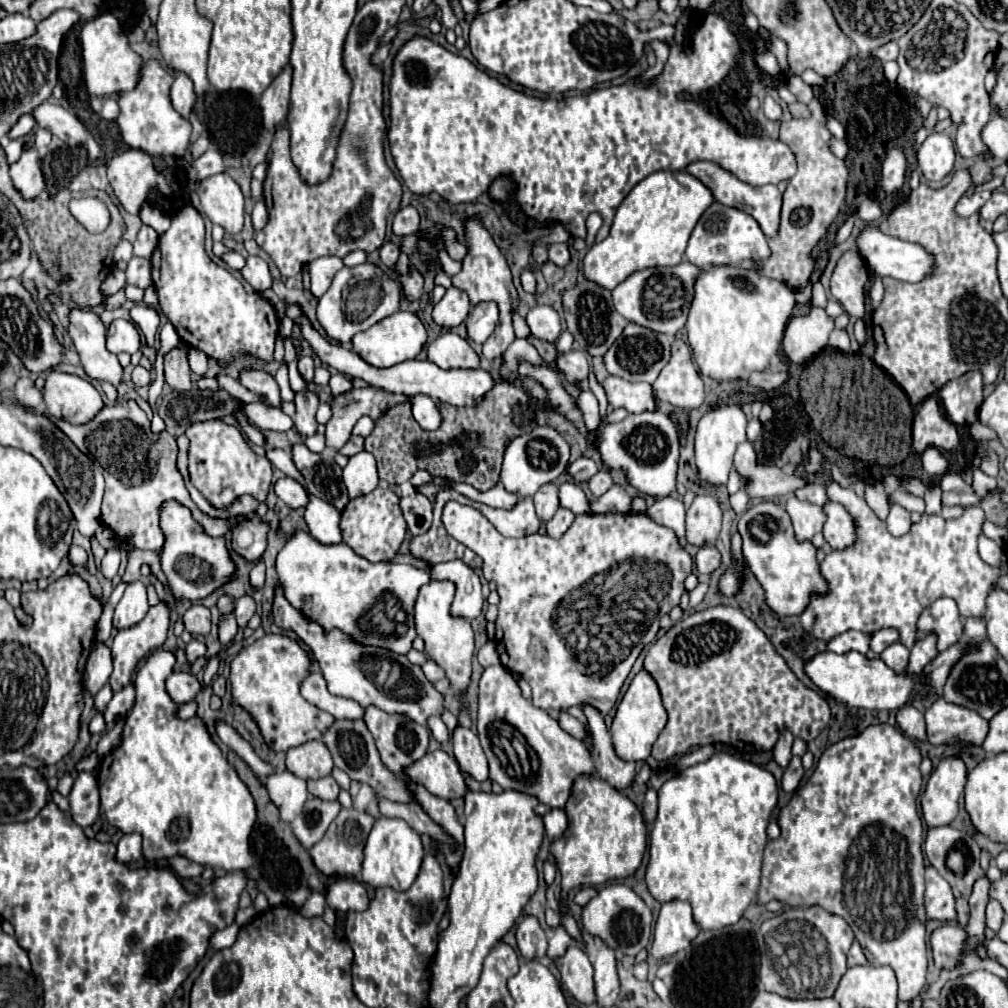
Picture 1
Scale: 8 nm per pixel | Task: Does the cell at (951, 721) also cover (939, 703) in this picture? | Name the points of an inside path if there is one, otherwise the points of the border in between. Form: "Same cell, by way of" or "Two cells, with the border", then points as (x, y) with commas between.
Same cell, by way of (939, 717)

